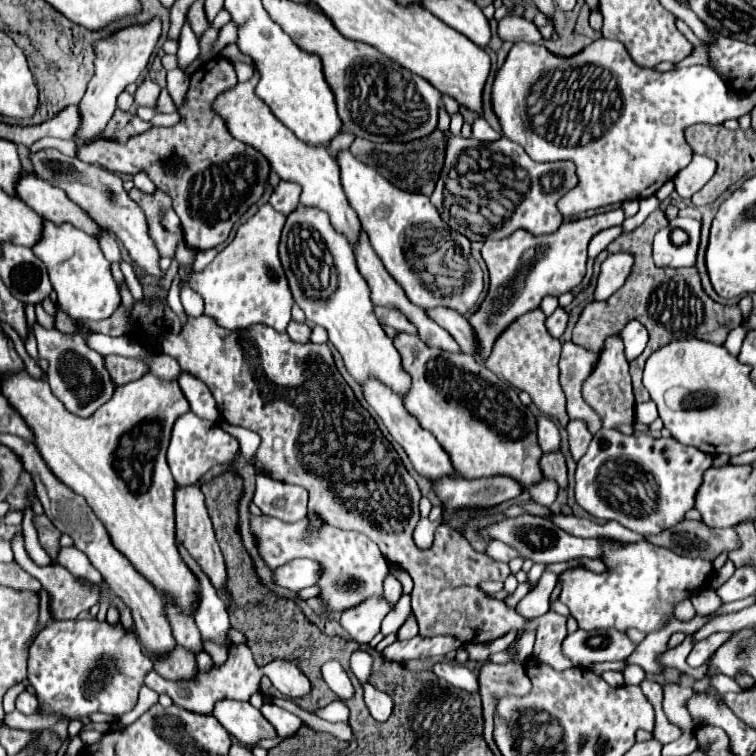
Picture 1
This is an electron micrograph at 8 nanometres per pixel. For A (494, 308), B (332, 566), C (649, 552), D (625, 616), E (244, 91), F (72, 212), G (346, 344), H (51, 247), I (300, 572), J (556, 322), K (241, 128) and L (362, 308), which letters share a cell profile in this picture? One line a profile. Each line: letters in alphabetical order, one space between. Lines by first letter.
A
B
C D
E K
F
G L
H
I
J

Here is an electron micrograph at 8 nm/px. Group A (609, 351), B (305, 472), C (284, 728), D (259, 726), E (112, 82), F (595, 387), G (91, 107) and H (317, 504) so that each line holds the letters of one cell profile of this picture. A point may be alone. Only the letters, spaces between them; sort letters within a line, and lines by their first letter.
A F
B H
C
D
E G

